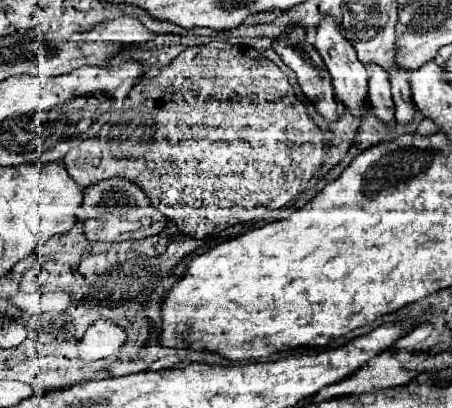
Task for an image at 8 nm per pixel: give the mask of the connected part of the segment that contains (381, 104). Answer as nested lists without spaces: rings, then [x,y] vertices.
[[[368,63],[366,67],[370,71],[368,101],[374,107],[376,117],[380,117],[388,125],[394,125],[394,101],[392,101],[392,93],[390,93],[388,73],[376,63]]]

